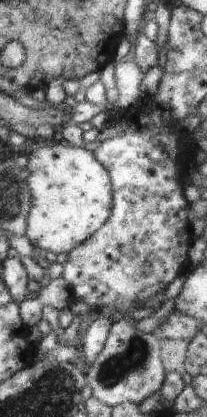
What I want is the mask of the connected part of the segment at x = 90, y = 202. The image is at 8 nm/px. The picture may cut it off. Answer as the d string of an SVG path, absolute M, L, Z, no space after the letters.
M46 145L30 155L30 165L21 168L19 176L27 177L32 193L26 236L35 248L58 256L69 253L88 240L108 220L112 208L112 189L107 170L94 158L91 148L84 146Z

